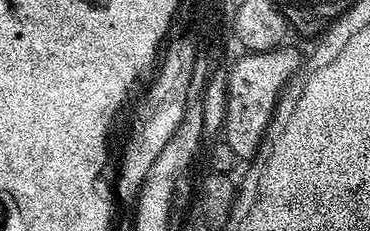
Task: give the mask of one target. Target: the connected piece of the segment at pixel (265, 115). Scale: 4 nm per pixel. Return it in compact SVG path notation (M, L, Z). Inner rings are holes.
M294 46L269 48L266 52L246 52L226 72L227 110L224 143L232 146L239 161L250 162L258 155L264 134L290 79L303 67Z

